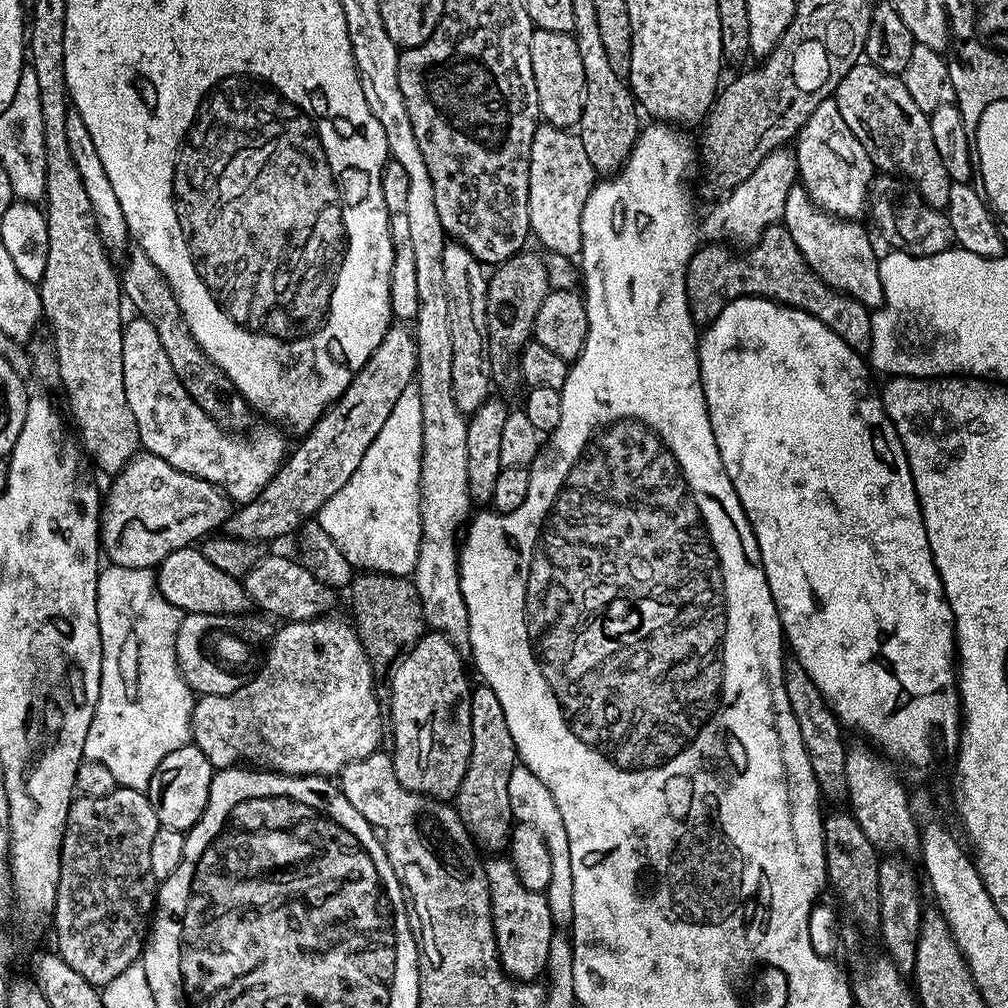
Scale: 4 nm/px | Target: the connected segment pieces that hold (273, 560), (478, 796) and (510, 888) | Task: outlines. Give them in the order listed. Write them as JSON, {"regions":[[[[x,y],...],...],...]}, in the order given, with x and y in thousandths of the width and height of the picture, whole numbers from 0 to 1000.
{"regions":[[[[263,550],[260,558],[240,573],[244,589],[251,600],[270,611],[279,611],[282,617],[291,615],[316,615],[324,612],[333,603],[334,584],[327,583],[312,573],[307,563],[302,563],[297,555],[289,556],[286,552]]],[[[483,681],[469,682],[466,692],[466,756],[462,760],[462,772],[458,772],[458,780],[451,788],[450,801],[464,828],[484,847],[495,846],[508,826],[510,814],[504,781],[506,768],[513,760],[510,732],[506,732],[506,720],[502,720],[502,708],[498,708],[494,688]]],[[[489,848],[480,859],[488,891],[488,914],[496,956],[508,971],[532,974],[545,959],[546,935],[550,928],[544,890],[518,879],[518,871],[514,871],[514,863],[510,863],[507,852],[498,850]]]]}

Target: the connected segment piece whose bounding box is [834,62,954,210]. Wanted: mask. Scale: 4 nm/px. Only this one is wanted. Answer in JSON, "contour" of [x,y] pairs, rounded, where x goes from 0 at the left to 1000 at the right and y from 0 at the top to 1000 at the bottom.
{"contour":[[[860,62],[851,63],[841,70],[839,77],[835,77],[835,81],[831,81],[827,98],[831,113],[835,113],[839,125],[843,125],[847,137],[855,141],[859,153],[865,158],[866,168],[894,175],[911,188],[920,202],[939,207],[942,185],[946,180],[940,176],[931,145],[927,145],[922,112],[911,109],[892,74],[871,69]]]}

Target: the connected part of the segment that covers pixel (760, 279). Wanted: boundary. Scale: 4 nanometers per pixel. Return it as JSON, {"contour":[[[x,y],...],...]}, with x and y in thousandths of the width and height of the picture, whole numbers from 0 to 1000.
{"contour":[[[767,224],[755,232],[741,248],[727,248],[714,240],[702,240],[691,245],[681,264],[681,296],[687,318],[701,323],[724,300],[737,294],[755,294],[803,310],[812,319],[823,323],[843,347],[854,351],[865,348],[865,310],[838,290],[824,286],[796,256],[796,248],[788,244],[788,236],[777,225]]]}

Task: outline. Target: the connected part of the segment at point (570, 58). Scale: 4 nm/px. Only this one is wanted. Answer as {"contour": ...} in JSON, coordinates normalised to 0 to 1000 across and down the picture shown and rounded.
{"contour":[[[532,28],[526,38],[526,62],[530,69],[530,85],[534,89],[534,105],[539,122],[566,128],[574,124],[579,90],[577,54],[570,35],[554,30]]]}

